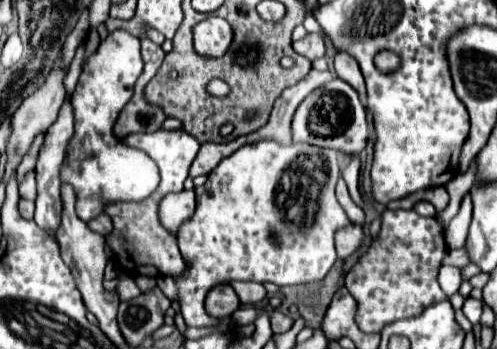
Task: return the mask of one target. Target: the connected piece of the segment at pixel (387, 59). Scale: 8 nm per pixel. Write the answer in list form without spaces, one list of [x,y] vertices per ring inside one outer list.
[[[380,51],[380,55],[374,57],[374,63],[384,73],[392,73],[400,67],[400,59],[392,51]]]

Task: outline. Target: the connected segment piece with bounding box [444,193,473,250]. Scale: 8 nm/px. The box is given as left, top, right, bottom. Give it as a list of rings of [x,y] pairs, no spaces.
[[[467,193],[462,200],[458,214],[451,220],[444,231],[446,244],[450,250],[458,249],[465,245],[472,213],[473,205],[471,195]]]

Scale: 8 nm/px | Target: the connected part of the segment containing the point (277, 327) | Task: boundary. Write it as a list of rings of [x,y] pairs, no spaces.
[[[274,311],[274,313],[270,315],[270,321],[272,321],[272,331],[274,331],[274,333],[286,333],[286,331],[292,327],[292,323],[294,323],[288,315],[284,315],[284,313],[280,313],[280,311]]]

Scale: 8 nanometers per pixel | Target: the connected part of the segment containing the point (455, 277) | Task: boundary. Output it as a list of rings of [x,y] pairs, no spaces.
[[[452,265],[440,267],[438,281],[440,281],[442,291],[450,297],[452,293],[458,291],[458,287],[460,287],[460,283],[462,283],[462,271],[460,271],[460,267],[452,267]]]

